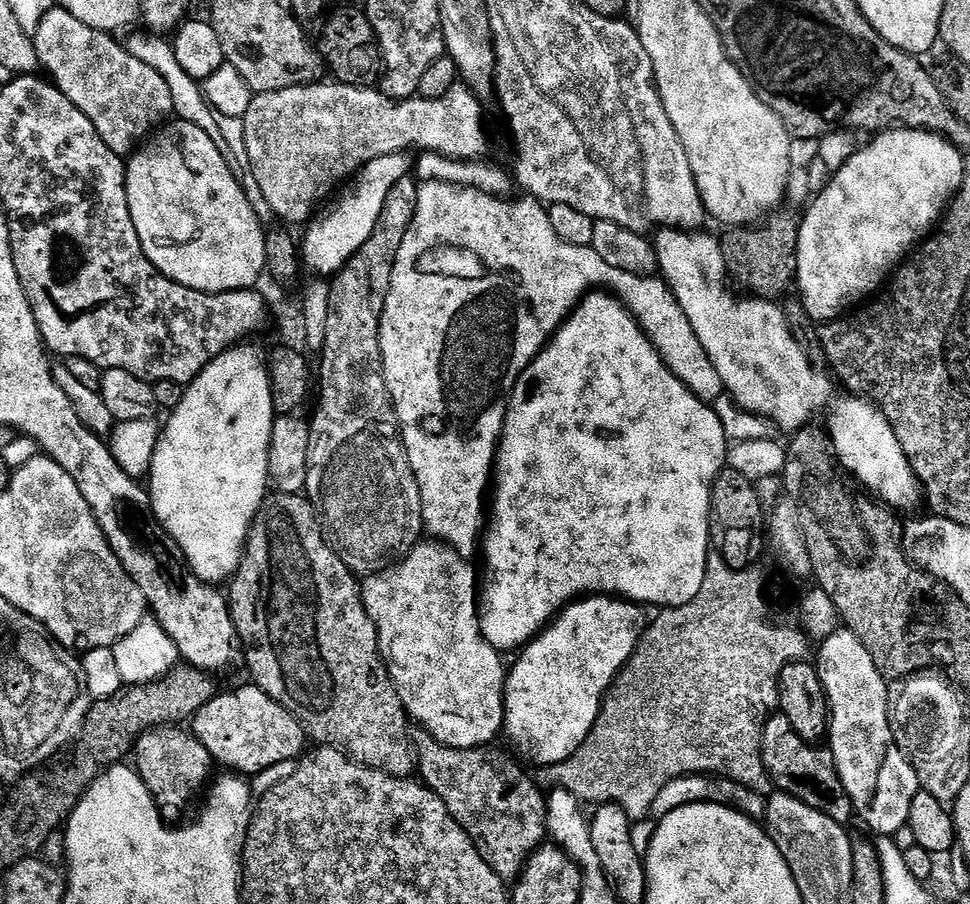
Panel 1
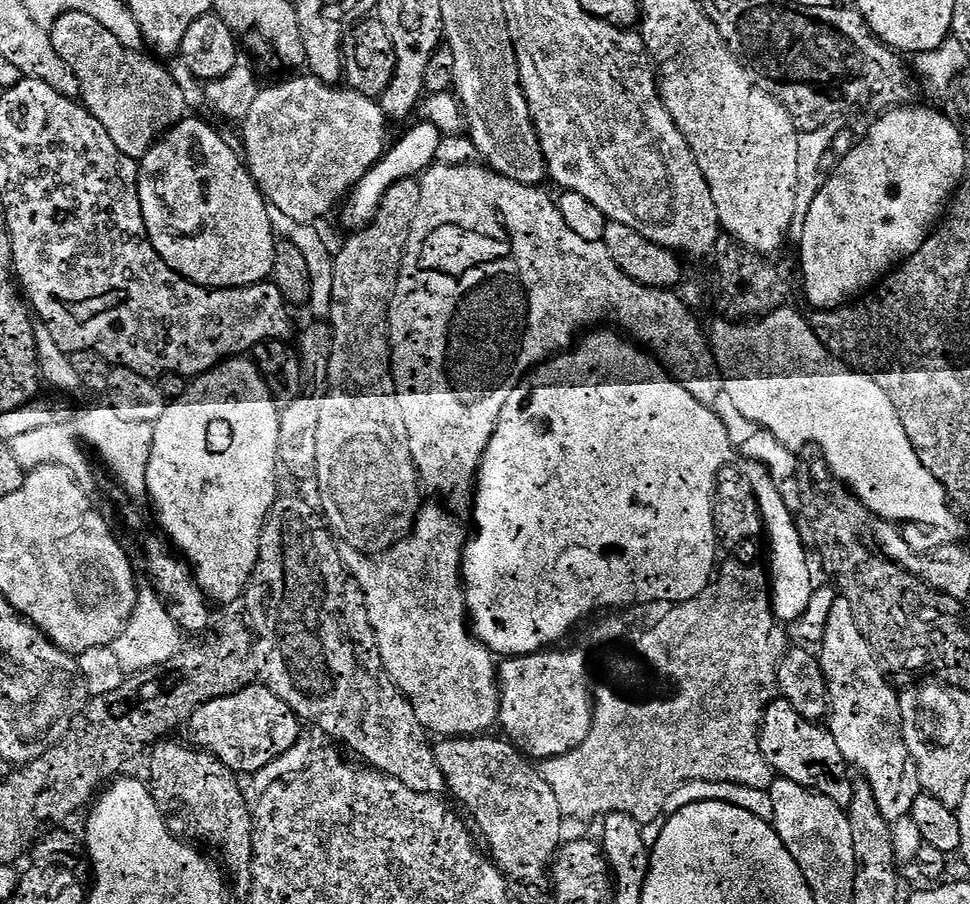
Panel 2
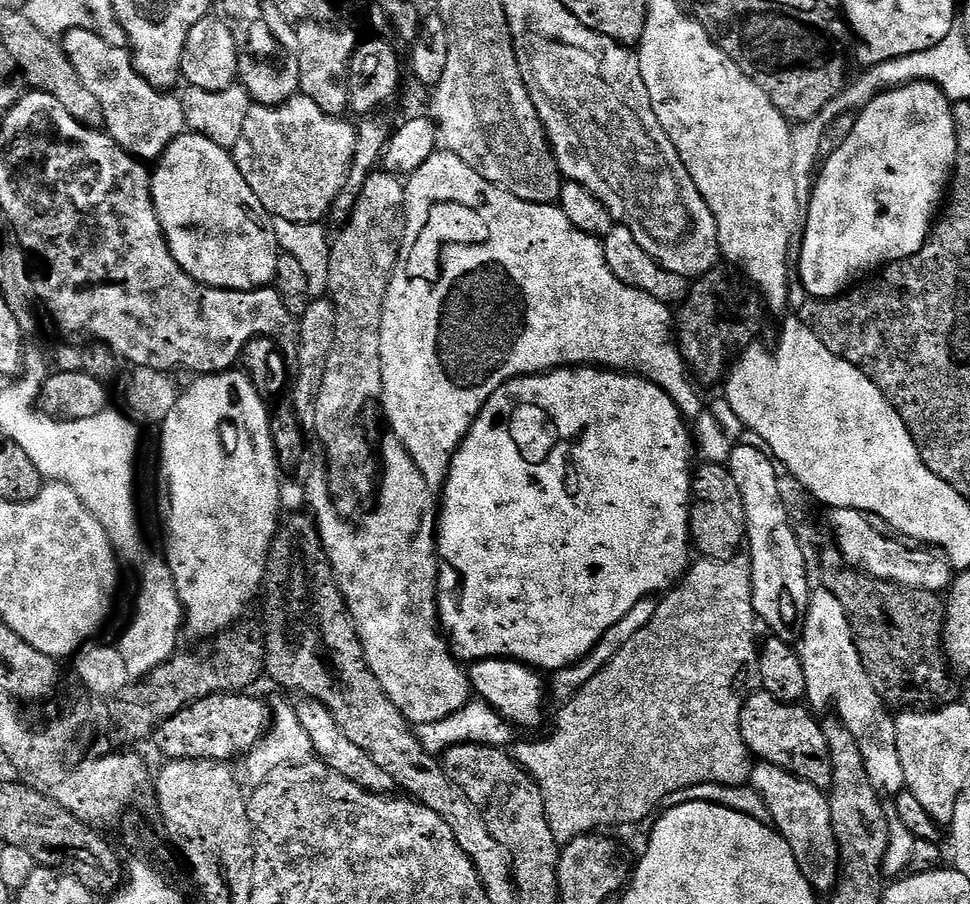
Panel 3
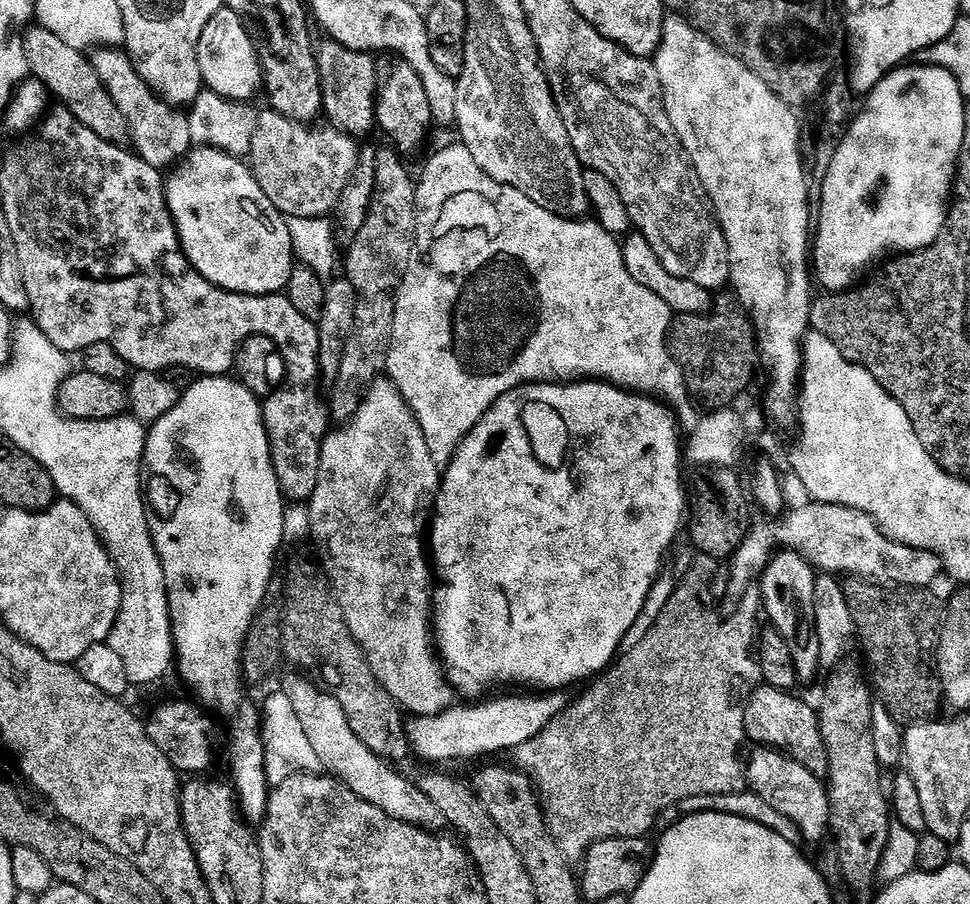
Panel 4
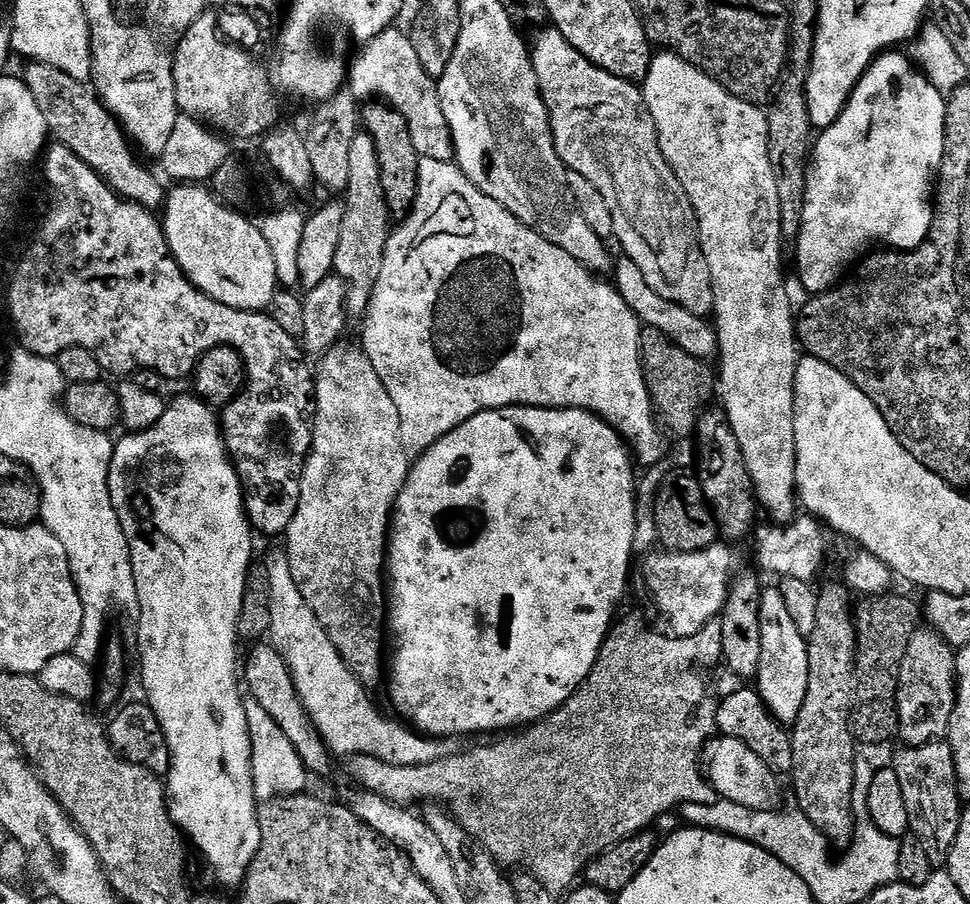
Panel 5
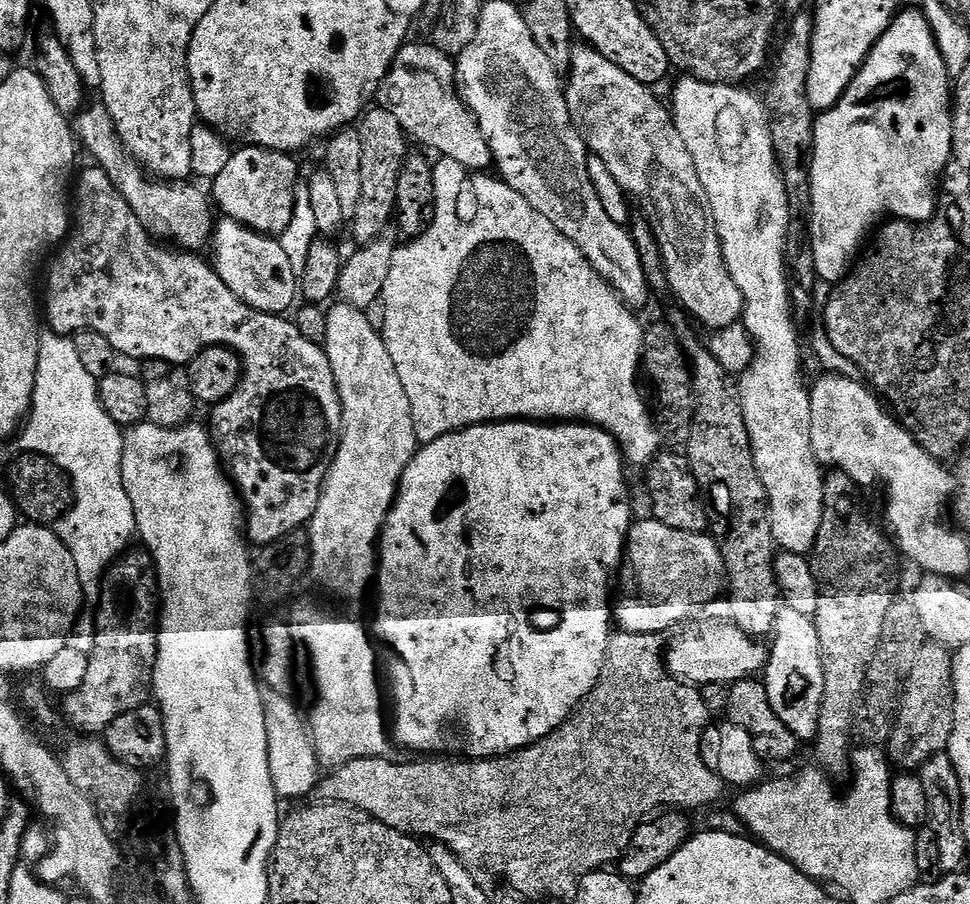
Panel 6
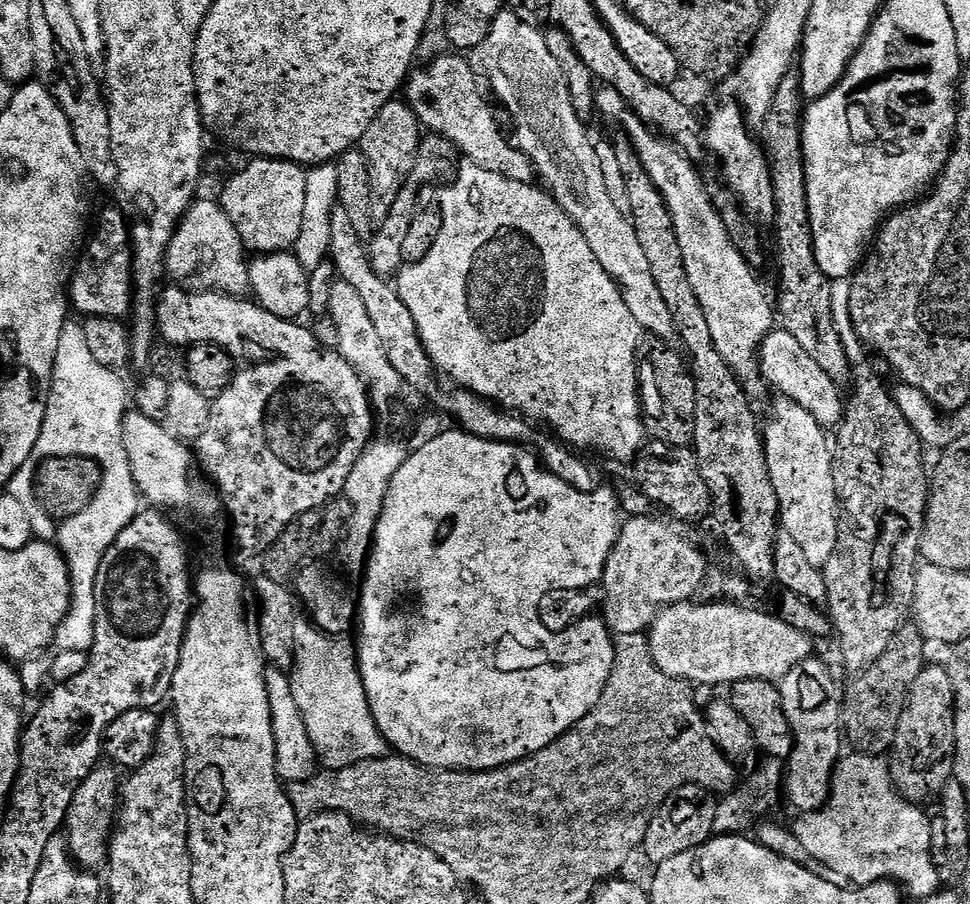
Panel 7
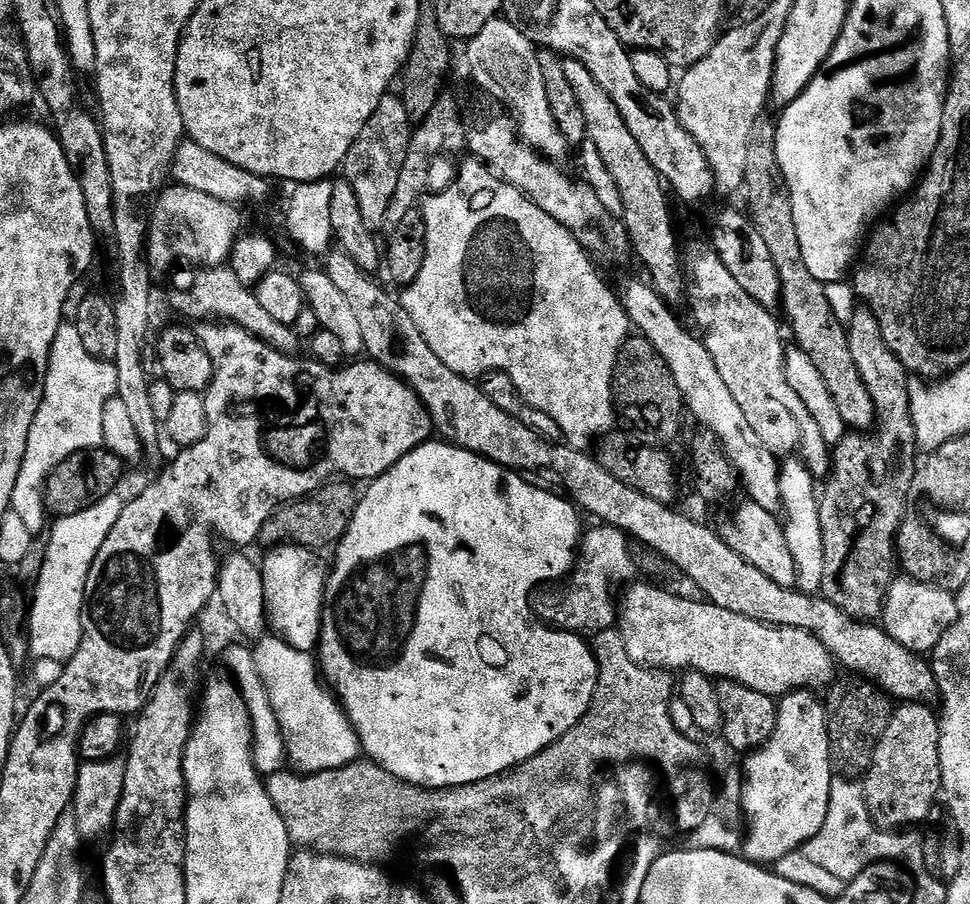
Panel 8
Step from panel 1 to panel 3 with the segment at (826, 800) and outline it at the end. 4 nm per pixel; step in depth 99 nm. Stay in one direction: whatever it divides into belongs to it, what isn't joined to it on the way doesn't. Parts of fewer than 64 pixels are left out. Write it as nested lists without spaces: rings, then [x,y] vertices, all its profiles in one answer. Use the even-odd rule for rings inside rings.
[[[769,694],[762,696],[747,697],[740,713],[740,729],[742,738],[746,742],[748,751],[753,757],[759,758],[765,764],[773,764],[787,772],[793,772],[798,778],[810,782],[815,788],[821,790],[831,789],[832,780],[832,751],[828,745],[828,733],[820,724],[807,712],[803,706],[797,706],[795,703],[784,703],[776,700]]]

